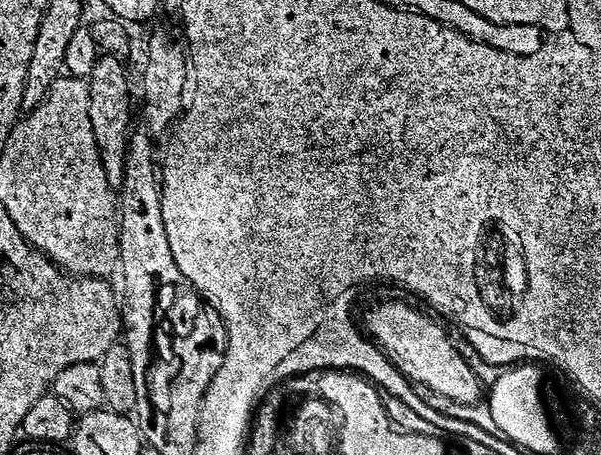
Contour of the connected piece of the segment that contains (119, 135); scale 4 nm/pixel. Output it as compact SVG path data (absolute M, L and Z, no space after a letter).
M103 53L97 58L92 69L89 82L89 98L91 99L91 127L95 133L96 146L99 147L100 161L106 172L107 181L113 188L120 188L124 179L124 165L128 137L133 133L131 123L131 95L127 75L120 59L116 54Z

